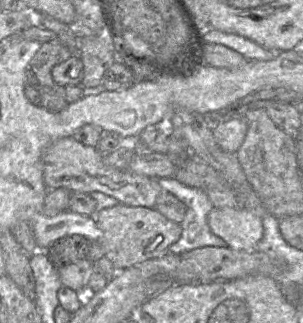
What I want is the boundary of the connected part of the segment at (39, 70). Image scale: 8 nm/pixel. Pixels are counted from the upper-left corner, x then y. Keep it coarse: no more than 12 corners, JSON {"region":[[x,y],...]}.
{"region":[[59,40],[44,42],[30,68],[43,87],[55,85],[52,68],[71,56]]}

